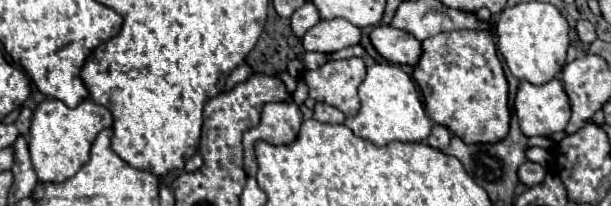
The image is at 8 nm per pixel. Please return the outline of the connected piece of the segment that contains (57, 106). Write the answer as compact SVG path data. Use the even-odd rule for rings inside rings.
M59 99L41 101L33 113L27 137L31 161L39 181L61 183L61 179L69 179L69 175L75 175L89 161L89 151L97 133L111 125L113 125L111 113L91 99L83 99L73 109Z

